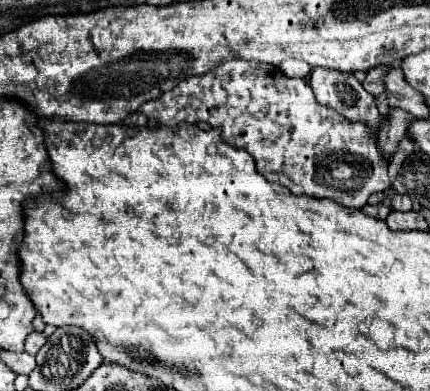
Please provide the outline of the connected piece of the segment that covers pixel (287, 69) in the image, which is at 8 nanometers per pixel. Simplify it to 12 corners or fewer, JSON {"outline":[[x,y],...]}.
{"outline":[[285,60],[279,68],[285,76],[303,78],[311,66],[302,60]]}

